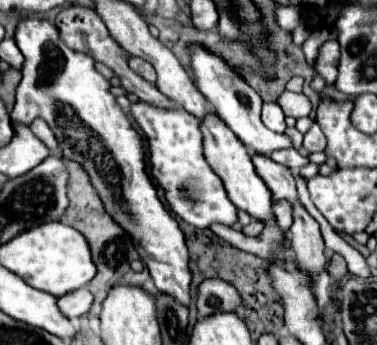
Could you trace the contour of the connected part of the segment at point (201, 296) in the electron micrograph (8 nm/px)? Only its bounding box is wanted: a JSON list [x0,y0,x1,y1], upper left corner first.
[197,278,239,318]

